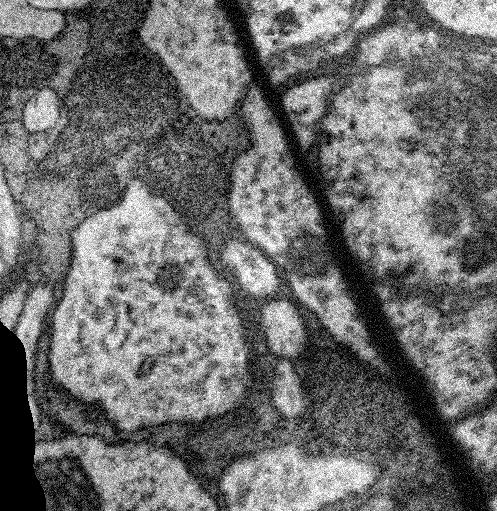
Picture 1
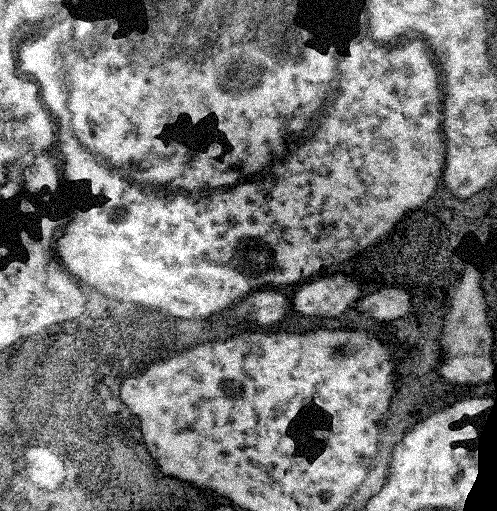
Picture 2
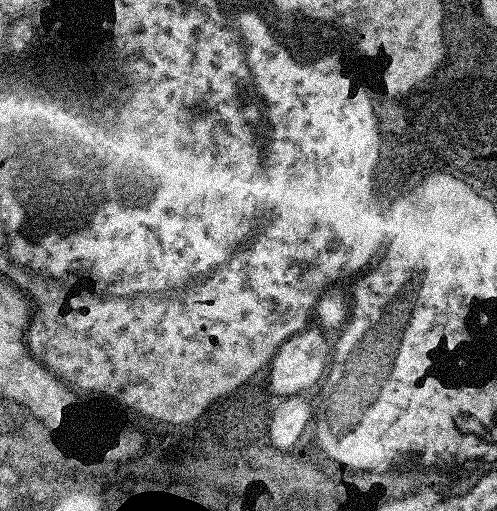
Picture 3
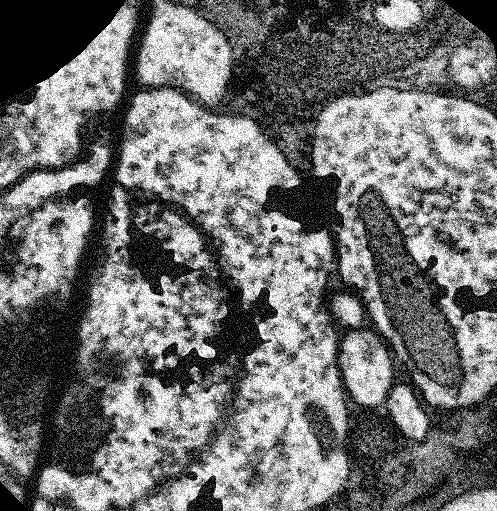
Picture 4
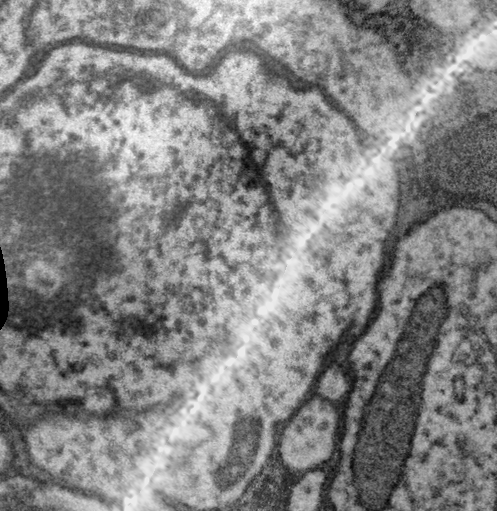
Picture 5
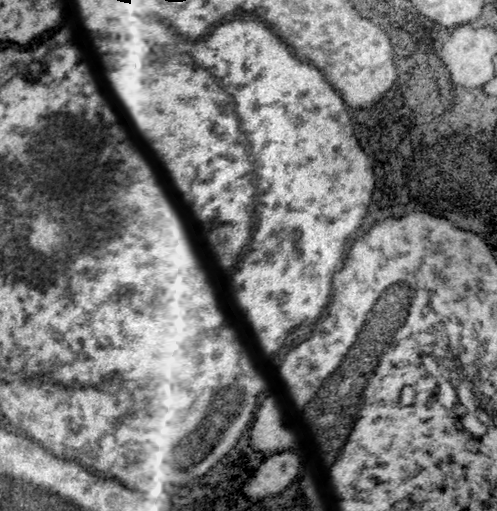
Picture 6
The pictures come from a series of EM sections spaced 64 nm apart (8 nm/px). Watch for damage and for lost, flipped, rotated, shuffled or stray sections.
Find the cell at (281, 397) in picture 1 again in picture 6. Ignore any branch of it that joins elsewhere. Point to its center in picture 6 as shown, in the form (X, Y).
(278, 472)

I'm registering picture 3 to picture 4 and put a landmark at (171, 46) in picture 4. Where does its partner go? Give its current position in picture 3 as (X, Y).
(395, 22)

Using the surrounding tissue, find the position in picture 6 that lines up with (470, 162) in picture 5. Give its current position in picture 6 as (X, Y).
(440, 174)

